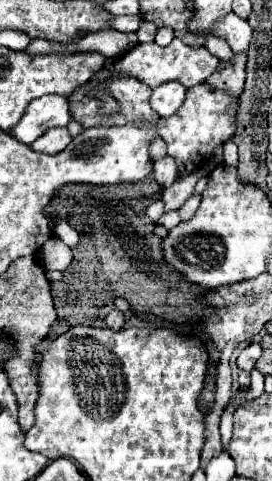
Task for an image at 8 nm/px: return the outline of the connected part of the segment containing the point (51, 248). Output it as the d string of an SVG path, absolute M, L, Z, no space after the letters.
M50 238L48 242L44 242L44 246L40 248L40 254L38 254L38 258L40 258L40 262L42 262L42 266L46 268L46 270L66 270L68 268L68 264L72 262L70 258L72 258L72 250L66 246L66 244L62 244L60 240L54 240L54 238Z

